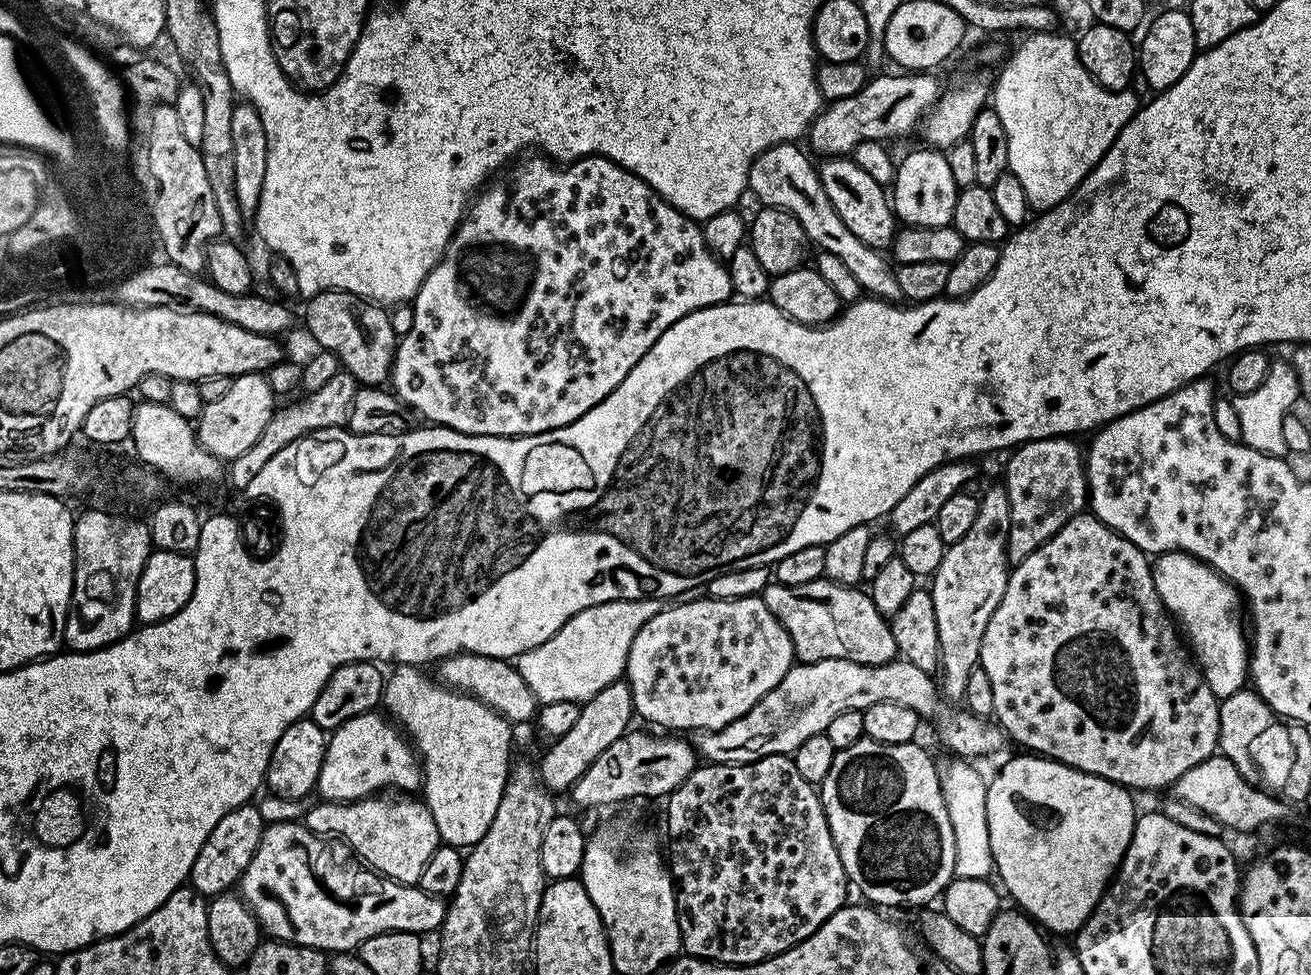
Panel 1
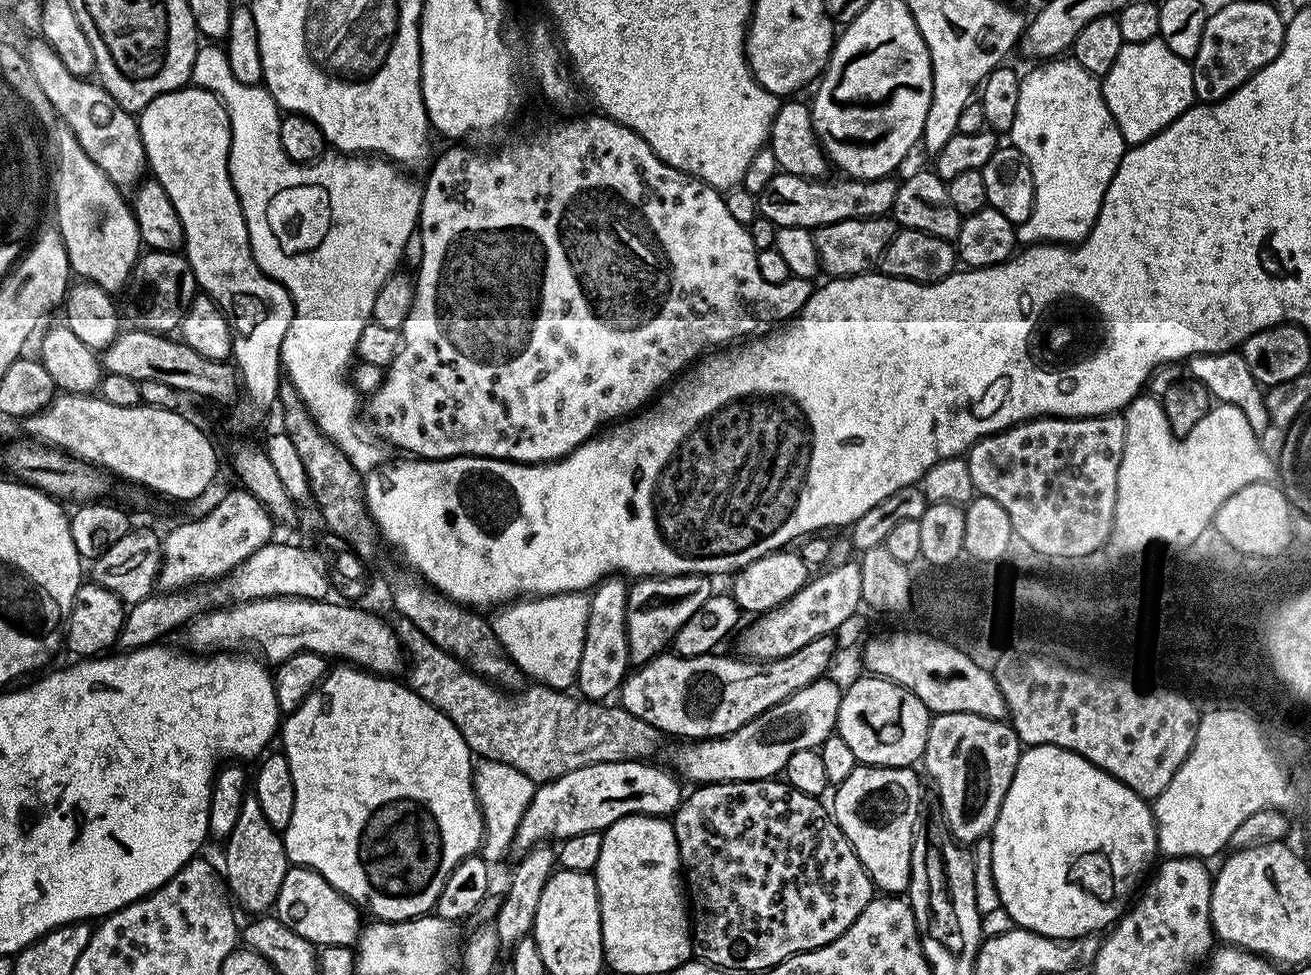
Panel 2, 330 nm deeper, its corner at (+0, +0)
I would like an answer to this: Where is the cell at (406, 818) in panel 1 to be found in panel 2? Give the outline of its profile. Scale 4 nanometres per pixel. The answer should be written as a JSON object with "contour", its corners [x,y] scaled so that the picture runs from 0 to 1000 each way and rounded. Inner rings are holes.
{"contour":[[[220,889],[218,901],[215,901],[215,913],[212,913],[212,921],[209,928],[209,937],[215,946],[215,950],[221,950],[224,958],[230,958],[237,968],[271,969],[276,951],[275,932],[265,923],[246,896],[236,890]]]}

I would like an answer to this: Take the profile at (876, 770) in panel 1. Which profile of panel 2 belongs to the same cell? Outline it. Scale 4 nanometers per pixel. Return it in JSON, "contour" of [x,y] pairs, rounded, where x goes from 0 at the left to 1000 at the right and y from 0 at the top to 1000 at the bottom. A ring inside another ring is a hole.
{"contour":[[[656,784],[648,794],[648,798],[645,798],[645,802],[637,805],[636,811],[634,813],[635,825],[633,824],[633,833],[636,838],[638,845],[642,851],[642,855],[648,864],[650,873],[654,876],[654,880],[658,884],[658,888],[662,894],[662,899],[665,902],[666,908],[672,916],[674,917],[690,917],[693,914],[693,906],[696,899],[696,864],[699,856],[699,846],[703,836],[702,830],[702,800],[699,797],[699,789],[695,788],[670,788],[667,784]]]}

